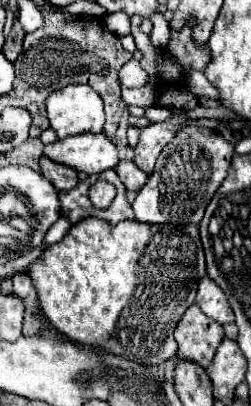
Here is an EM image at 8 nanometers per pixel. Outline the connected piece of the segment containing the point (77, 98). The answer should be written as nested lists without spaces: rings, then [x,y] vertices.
[[[61,87],[47,97],[45,107],[51,129],[59,139],[77,133],[101,133],[105,125],[103,101],[91,91],[91,87]]]

